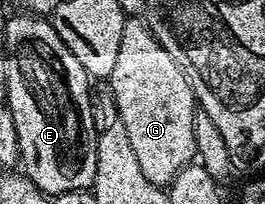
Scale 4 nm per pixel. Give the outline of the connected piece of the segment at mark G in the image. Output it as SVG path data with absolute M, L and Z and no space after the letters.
M127 16L124 23L124 35L120 39L120 51L116 54L116 67L112 67L108 78L110 93L114 96L114 105L118 108L117 120L124 123L124 131L128 131L128 140L132 143L132 151L136 151L136 160L144 170L144 175L152 183L163 187L169 186L184 166L195 160L196 139L194 138L194 114L196 102L194 92L176 59L164 51L150 29L139 17Z

